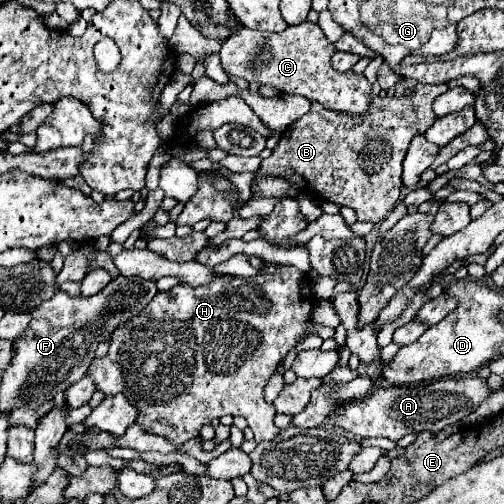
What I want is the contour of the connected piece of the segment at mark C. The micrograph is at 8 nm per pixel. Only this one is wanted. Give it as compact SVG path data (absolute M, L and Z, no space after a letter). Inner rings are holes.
M307 20L297 26L287 26L287 30L279 34L241 28L235 36L227 38L221 44L219 56L223 70L231 76L245 78L247 82L257 80L259 84L275 86L283 94L299 94L309 100L317 100L319 104L335 112L363 116L369 110L371 84L363 74L333 70L331 66L333 50L335 46L325 38L323 30ZM361 102L367 102L363 104L363 112Z

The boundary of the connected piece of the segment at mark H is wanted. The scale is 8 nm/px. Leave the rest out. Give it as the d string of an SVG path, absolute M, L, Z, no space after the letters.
M279 266L273 274L261 268L257 276L249 278L225 274L221 280L213 280L213 284L203 284L201 288L175 286L167 292L157 292L139 316L133 316L133 320L127 320L113 332L109 352L103 360L91 362L87 376L93 378L95 388L105 396L125 394L139 410L137 424L177 446L189 438L197 438L201 426L225 414L247 418L255 442L271 440L279 428L273 424L275 408L263 398L269 376L305 336L319 334L327 340L335 334L333 328L311 322L311 302L307 276L293 266Z

